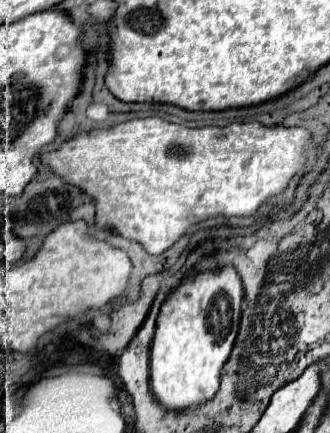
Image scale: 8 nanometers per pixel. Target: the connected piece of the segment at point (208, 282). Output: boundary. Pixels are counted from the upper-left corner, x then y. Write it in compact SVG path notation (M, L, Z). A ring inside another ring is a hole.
M233 267L185 279L163 303L151 343L149 391L167 411L189 411L215 397L221 369L233 349L241 319L243 287Z

